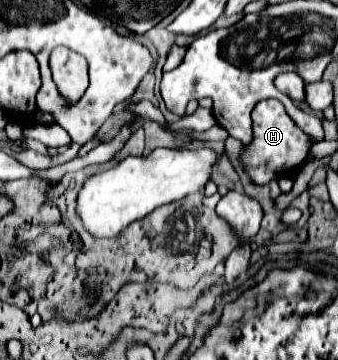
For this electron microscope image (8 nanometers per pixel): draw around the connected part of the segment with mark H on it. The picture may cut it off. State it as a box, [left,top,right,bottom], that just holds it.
[239,99,313,185]

